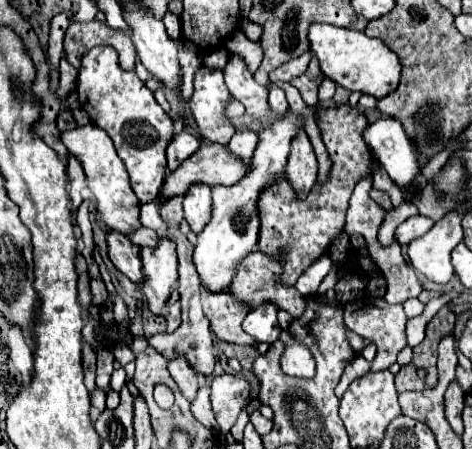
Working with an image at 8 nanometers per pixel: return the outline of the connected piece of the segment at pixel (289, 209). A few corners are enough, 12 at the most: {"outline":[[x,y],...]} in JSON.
{"outline":[[317,105],[333,163],[299,199],[283,173],[257,199],[257,249],[293,287],[343,233],[357,181],[377,159],[369,121]]}

